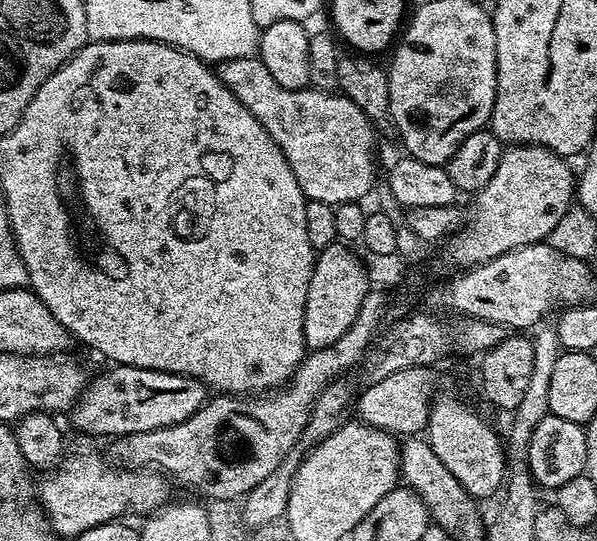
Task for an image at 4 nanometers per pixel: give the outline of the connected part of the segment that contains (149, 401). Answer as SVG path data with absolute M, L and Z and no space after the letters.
M127 364L111 369L111 372L100 373L95 380L93 377L78 397L78 403L68 412L71 422L90 436L117 438L167 428L192 418L208 399L206 385L191 376L133 368Z

